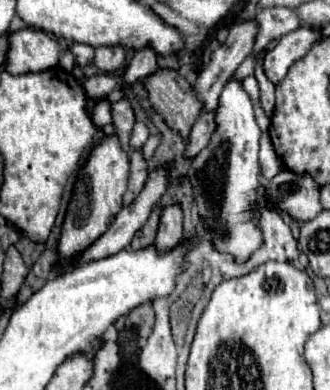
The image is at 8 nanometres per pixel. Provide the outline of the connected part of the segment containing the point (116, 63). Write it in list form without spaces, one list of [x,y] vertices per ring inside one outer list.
[[[100,46],[96,48],[94,64],[102,72],[120,72],[124,68],[124,58],[126,50],[122,46]]]

